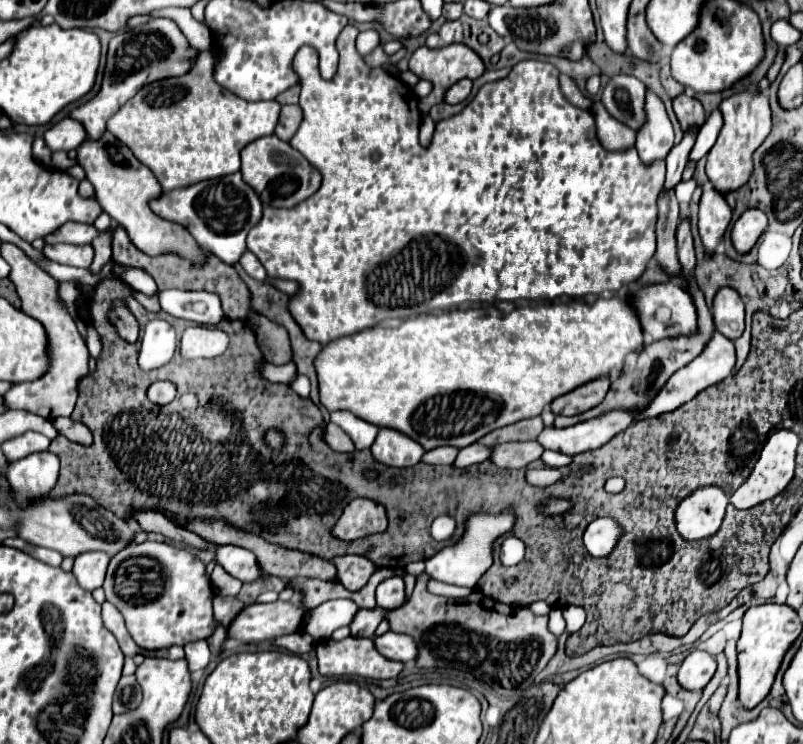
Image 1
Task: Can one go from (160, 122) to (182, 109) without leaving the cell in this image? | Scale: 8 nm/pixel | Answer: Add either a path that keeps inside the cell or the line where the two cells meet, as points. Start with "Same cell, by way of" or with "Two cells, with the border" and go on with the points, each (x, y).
Same cell, by way of (174, 120)

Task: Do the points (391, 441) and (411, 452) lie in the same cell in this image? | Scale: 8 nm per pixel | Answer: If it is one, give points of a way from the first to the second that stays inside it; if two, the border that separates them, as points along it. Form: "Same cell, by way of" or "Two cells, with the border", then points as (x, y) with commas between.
Same cell, by way of (402, 444)

